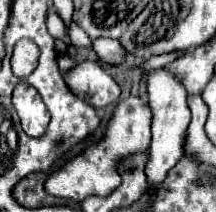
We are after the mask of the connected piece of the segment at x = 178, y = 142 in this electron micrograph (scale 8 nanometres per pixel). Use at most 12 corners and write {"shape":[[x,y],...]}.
{"shape":[[167,69],[145,71],[153,139],[147,177],[159,185],[185,155],[187,91]]}

